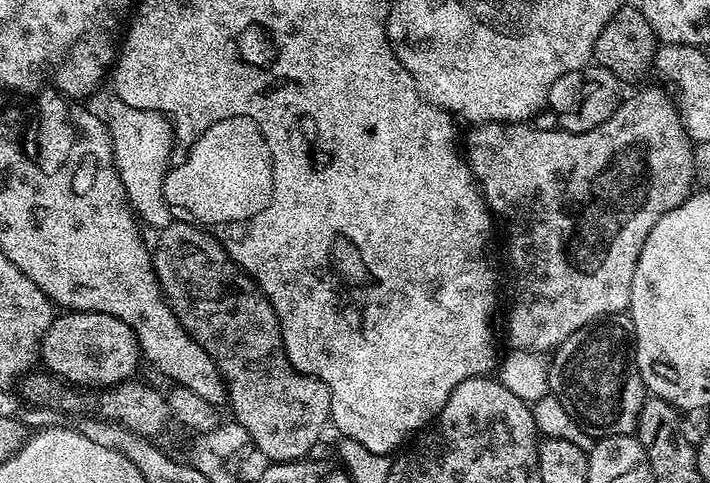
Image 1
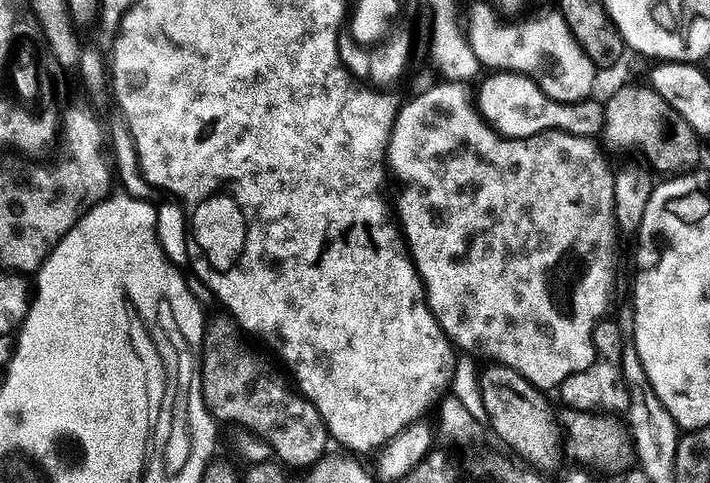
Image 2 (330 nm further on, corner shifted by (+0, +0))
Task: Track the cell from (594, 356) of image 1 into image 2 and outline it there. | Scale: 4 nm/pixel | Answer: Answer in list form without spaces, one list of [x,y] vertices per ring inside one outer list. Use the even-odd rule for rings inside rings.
[[[605,318],[596,325],[592,332],[592,341],[596,347],[596,360],[586,370],[578,374],[570,374],[560,383],[558,395],[564,399],[563,407],[574,412],[606,412],[609,414],[624,414],[631,402],[629,387],[624,380],[623,356],[626,351],[624,345],[625,333],[617,321]]]

